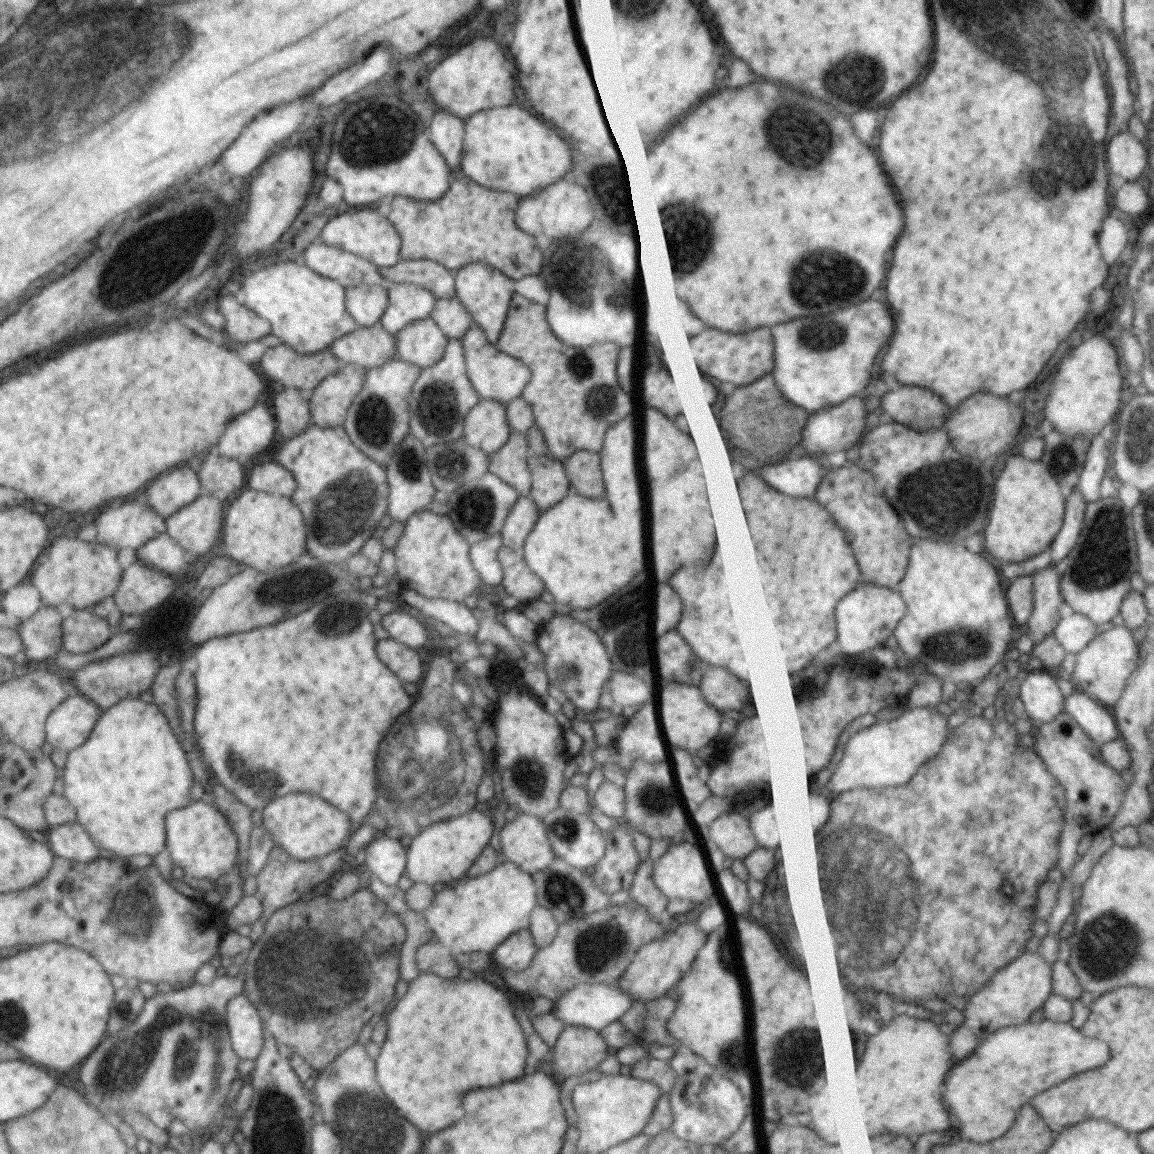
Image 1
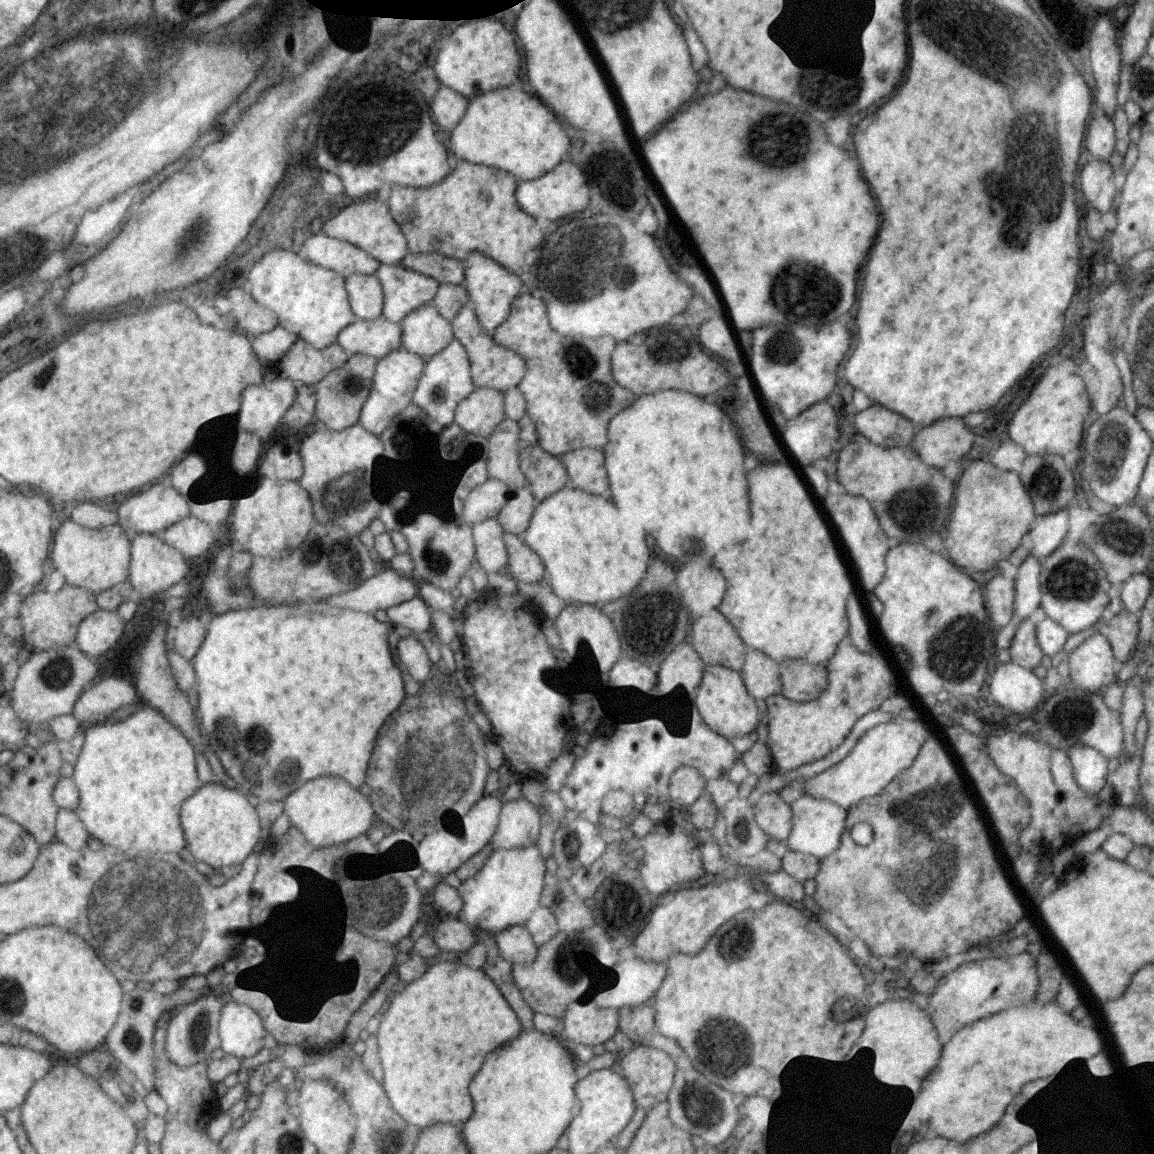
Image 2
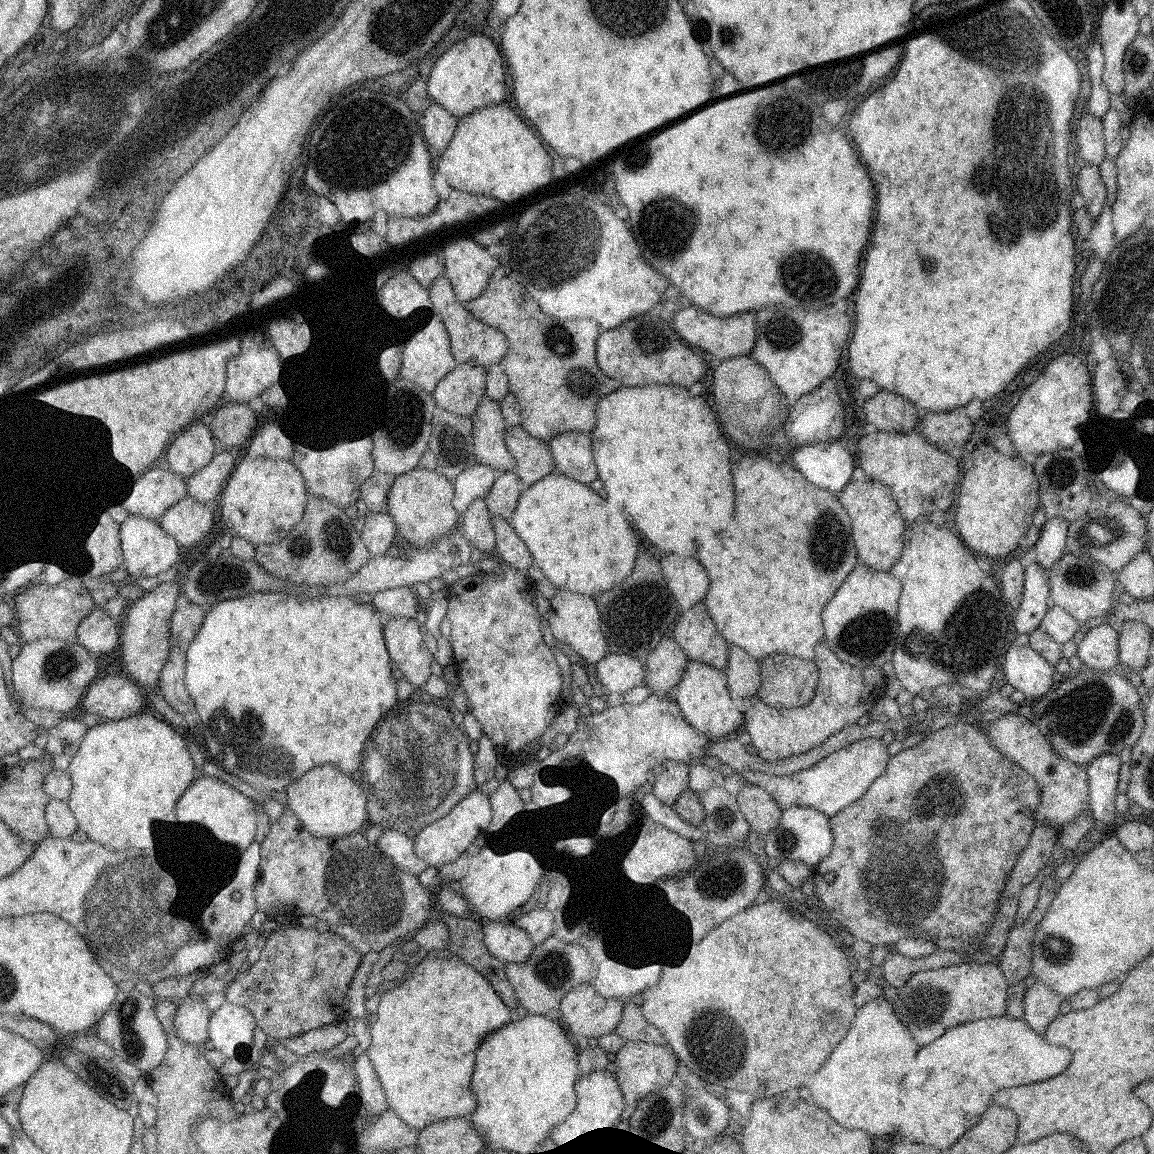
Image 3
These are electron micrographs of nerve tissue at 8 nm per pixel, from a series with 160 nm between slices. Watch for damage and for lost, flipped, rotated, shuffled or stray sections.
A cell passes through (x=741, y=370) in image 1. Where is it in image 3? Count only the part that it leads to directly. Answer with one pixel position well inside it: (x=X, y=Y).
(x=721, y=337)

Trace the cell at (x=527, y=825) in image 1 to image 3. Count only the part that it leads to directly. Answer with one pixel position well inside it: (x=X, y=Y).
(x=507, y=809)

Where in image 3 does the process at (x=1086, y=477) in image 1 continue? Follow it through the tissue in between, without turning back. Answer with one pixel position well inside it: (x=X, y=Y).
(x=1051, y=545)

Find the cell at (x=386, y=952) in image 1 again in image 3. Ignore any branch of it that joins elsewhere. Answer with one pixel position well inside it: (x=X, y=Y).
(x=302, y=976)

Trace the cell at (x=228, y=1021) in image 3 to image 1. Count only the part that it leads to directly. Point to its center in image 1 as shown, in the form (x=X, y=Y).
(x=247, y=1038)

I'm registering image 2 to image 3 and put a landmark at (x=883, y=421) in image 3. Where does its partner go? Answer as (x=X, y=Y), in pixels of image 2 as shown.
(x=871, y=437)

